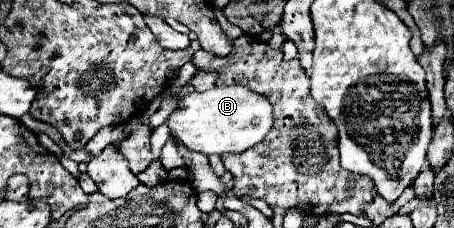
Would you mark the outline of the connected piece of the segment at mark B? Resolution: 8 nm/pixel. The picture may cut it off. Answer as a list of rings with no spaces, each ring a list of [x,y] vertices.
[[[214,86],[206,92],[192,92],[192,94],[182,96],[178,100],[176,110],[166,118],[166,124],[170,128],[170,136],[176,142],[184,144],[192,152],[200,152],[204,156],[212,156],[212,154],[222,156],[226,152],[240,154],[240,152],[252,148],[254,144],[258,144],[270,132],[270,128],[272,128],[272,104],[264,96],[258,96],[242,86]]]

